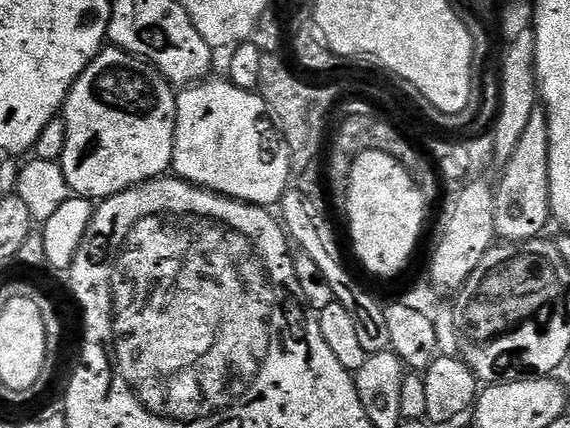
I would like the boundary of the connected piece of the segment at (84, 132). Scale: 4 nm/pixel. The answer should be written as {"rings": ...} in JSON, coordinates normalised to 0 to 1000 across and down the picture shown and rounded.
{"rings":[[[198,105],[181,107],[172,131],[160,143],[154,161],[130,194],[130,206],[123,210],[121,227],[112,243],[112,276],[116,283],[116,336],[112,357],[105,374],[112,395],[112,414],[119,423],[125,449],[132,458],[146,465],[163,465],[177,470],[196,460],[204,451],[218,451],[218,442],[232,442],[261,418],[279,418],[282,409],[293,407],[300,397],[305,376],[305,304],[309,301],[309,245],[312,227],[305,196],[296,194],[267,150],[258,147],[254,138],[244,138],[242,131],[214,119]]]}

